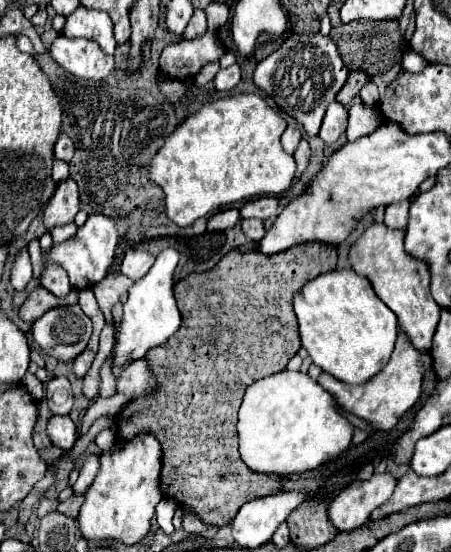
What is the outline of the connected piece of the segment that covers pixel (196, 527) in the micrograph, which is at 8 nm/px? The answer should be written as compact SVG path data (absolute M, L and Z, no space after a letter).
M184 512L182 528L184 528L186 532L190 532L190 534L200 534L200 532L202 532L202 530L206 530L208 526L206 526L204 522L200 522L200 520L196 518L196 514L192 514L192 512Z

